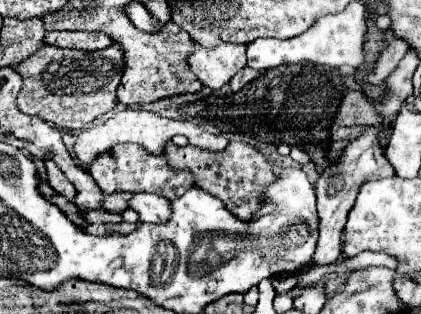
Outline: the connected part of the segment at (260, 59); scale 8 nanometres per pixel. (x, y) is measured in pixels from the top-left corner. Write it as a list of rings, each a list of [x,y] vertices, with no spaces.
[[[352,1],[344,11],[336,15],[326,15],[324,19],[320,17],[316,25],[312,25],[308,31],[304,31],[298,37],[292,39],[256,39],[248,45],[248,65],[252,69],[272,69],[278,65],[286,63],[302,63],[310,61],[316,65],[326,65],[332,69],[340,69],[344,65],[358,69],[366,63],[366,53],[364,53],[364,43],[368,37],[368,27],[366,27],[366,7],[361,1]]]

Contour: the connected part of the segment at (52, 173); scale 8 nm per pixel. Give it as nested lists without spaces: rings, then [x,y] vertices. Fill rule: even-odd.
[[[46,161],[46,171],[48,171],[48,183],[50,183],[50,187],[52,187],[56,193],[64,195],[66,199],[74,201],[76,189],[74,189],[74,185],[66,179],[66,175],[56,167],[54,161]]]

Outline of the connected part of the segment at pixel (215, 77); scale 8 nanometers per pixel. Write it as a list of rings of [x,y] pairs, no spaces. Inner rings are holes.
[[[194,41],[194,49],[188,53],[188,65],[192,73],[202,81],[202,85],[220,89],[230,81],[232,73],[246,65],[246,45],[244,43],[222,43],[206,49]]]

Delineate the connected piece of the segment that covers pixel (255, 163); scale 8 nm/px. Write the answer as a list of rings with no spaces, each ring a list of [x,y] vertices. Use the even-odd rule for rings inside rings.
[[[232,141],[220,153],[202,151],[192,145],[176,147],[176,145],[168,143],[164,149],[164,155],[168,157],[168,163],[174,165],[176,169],[192,169],[192,173],[196,173],[196,185],[200,189],[204,189],[206,193],[218,197],[224,203],[224,207],[240,221],[250,221],[254,211],[260,207],[258,197],[260,197],[264,185],[268,185],[276,179],[268,159],[248,143]]]

